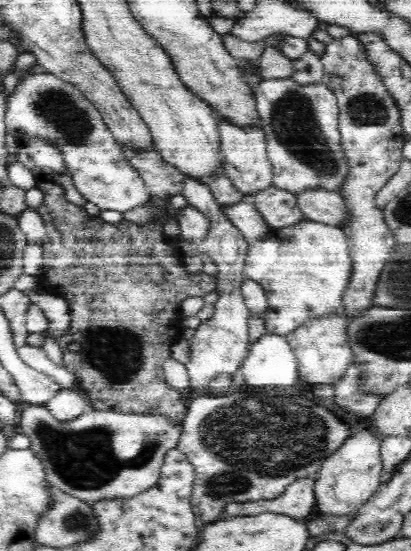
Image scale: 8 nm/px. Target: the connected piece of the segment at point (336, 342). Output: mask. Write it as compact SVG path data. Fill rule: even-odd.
M326 315L320 319L311 320L303 327L296 328L291 335L286 336L297 362L297 375L304 388L310 386L338 385L346 374L354 358L346 335L346 317L344 315Z

